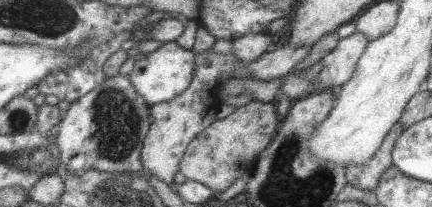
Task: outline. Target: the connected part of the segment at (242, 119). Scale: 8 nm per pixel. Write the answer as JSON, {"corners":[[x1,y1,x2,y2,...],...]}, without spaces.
{"corners":[[252,99,247,104,236,107,225,118,216,119,209,124,187,144,178,165,179,173,209,189,225,191,239,177,247,177,251,173,259,153,272,141,279,125,277,121,278,114,270,103]]}

